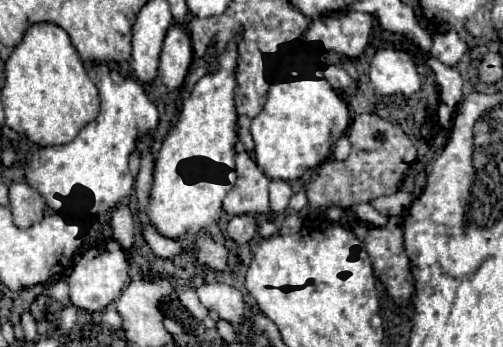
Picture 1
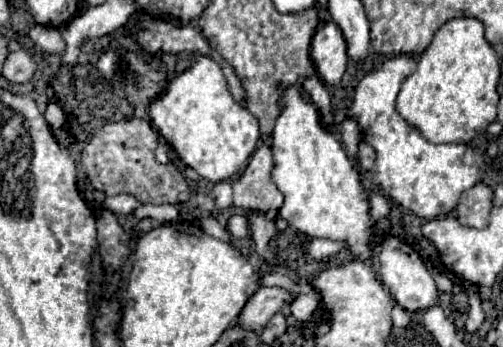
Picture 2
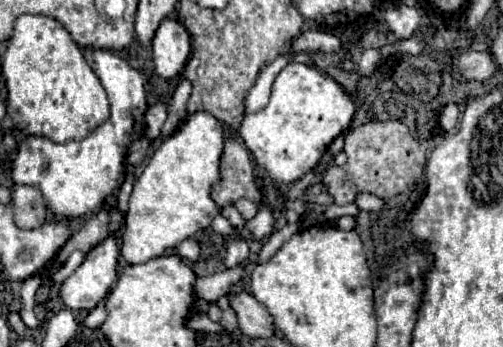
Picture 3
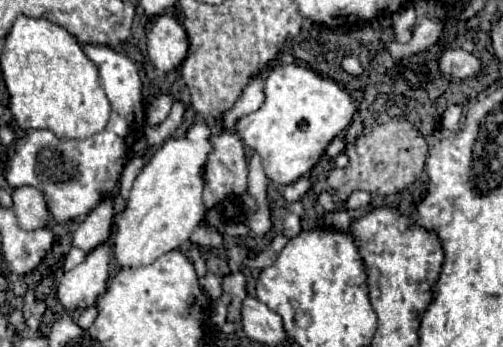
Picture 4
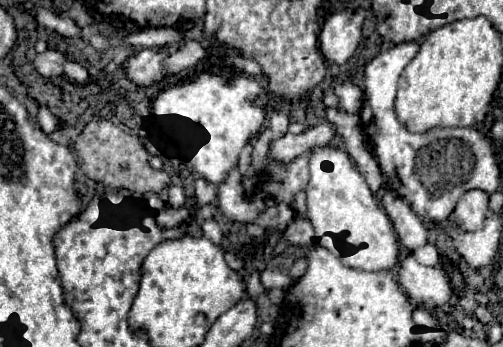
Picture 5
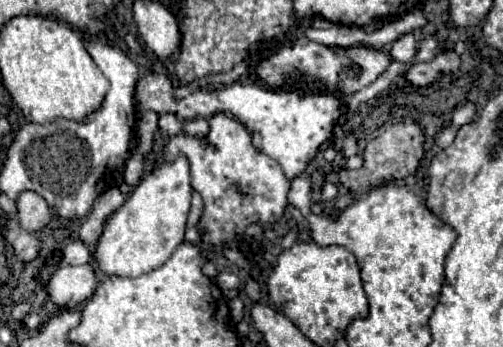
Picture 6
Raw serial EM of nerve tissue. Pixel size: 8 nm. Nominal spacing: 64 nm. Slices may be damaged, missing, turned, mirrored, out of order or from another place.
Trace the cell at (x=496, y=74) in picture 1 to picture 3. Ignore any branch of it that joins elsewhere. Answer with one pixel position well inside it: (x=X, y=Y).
(x=475, y=66)

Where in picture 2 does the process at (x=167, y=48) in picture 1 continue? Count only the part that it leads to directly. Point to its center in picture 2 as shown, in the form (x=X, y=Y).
(x=328, y=52)

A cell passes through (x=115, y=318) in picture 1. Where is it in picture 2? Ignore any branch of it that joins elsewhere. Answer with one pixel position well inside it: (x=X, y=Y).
(x=400, y=318)

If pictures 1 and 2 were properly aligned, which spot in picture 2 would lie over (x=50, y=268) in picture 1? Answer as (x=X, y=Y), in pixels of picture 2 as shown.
(x=452, y=268)

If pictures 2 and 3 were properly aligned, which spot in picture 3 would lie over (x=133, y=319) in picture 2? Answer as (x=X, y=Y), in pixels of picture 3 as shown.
(x=369, y=319)

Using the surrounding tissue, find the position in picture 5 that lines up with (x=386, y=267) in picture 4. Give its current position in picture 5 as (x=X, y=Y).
(x=116, y=267)

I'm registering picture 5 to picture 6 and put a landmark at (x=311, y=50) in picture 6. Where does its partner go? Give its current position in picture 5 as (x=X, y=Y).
(x=191, y=50)

